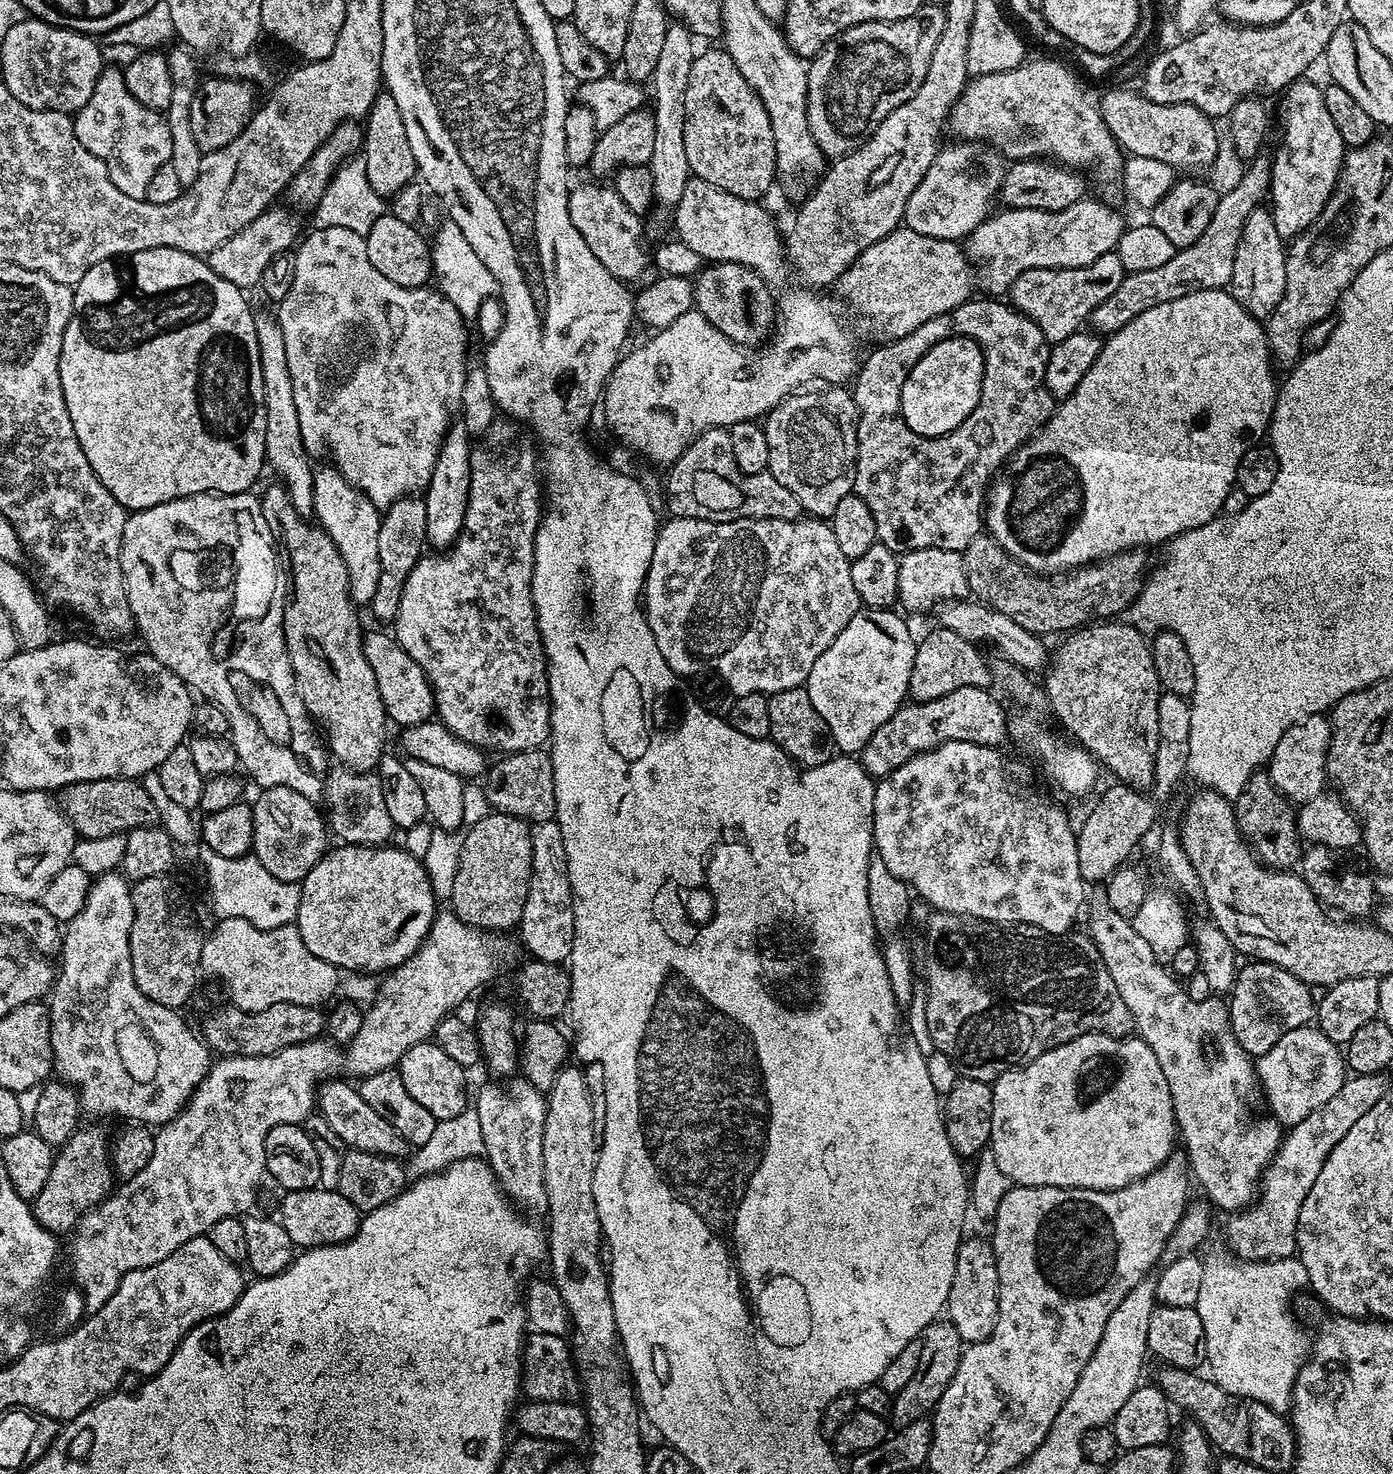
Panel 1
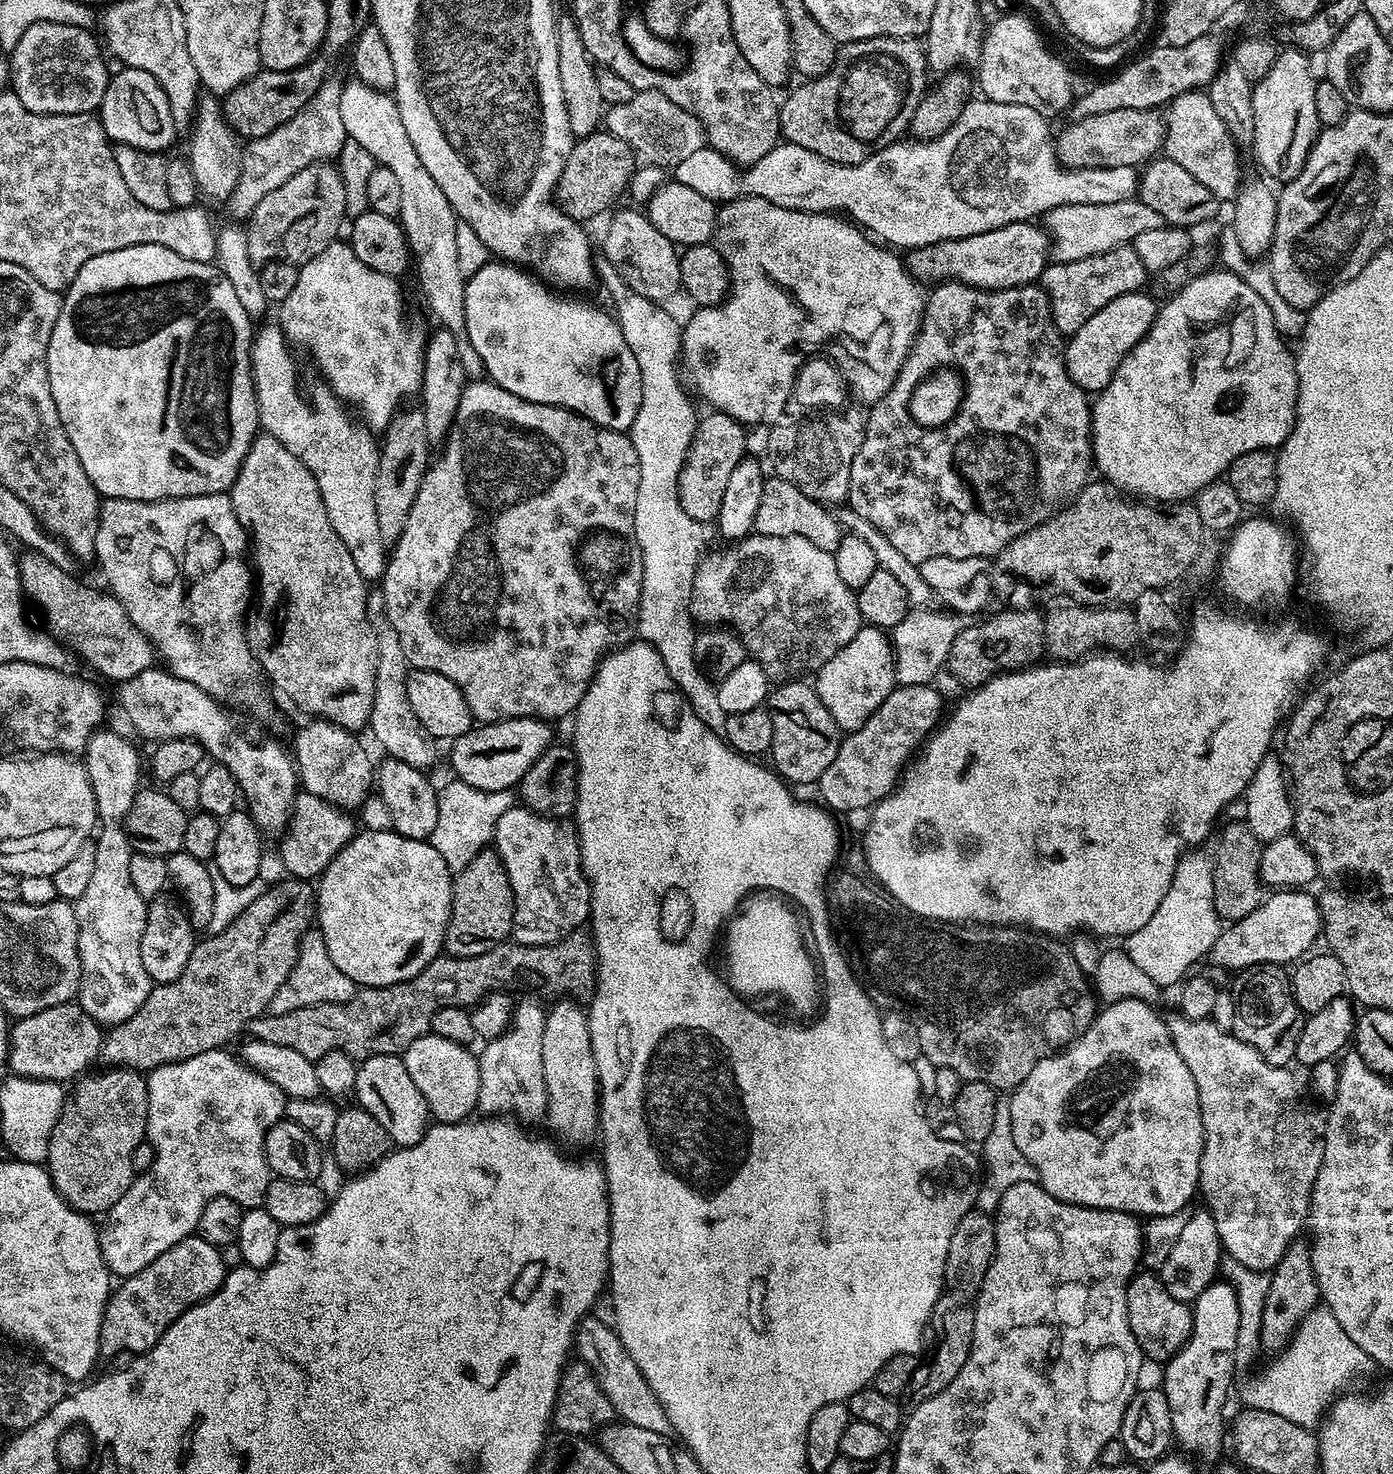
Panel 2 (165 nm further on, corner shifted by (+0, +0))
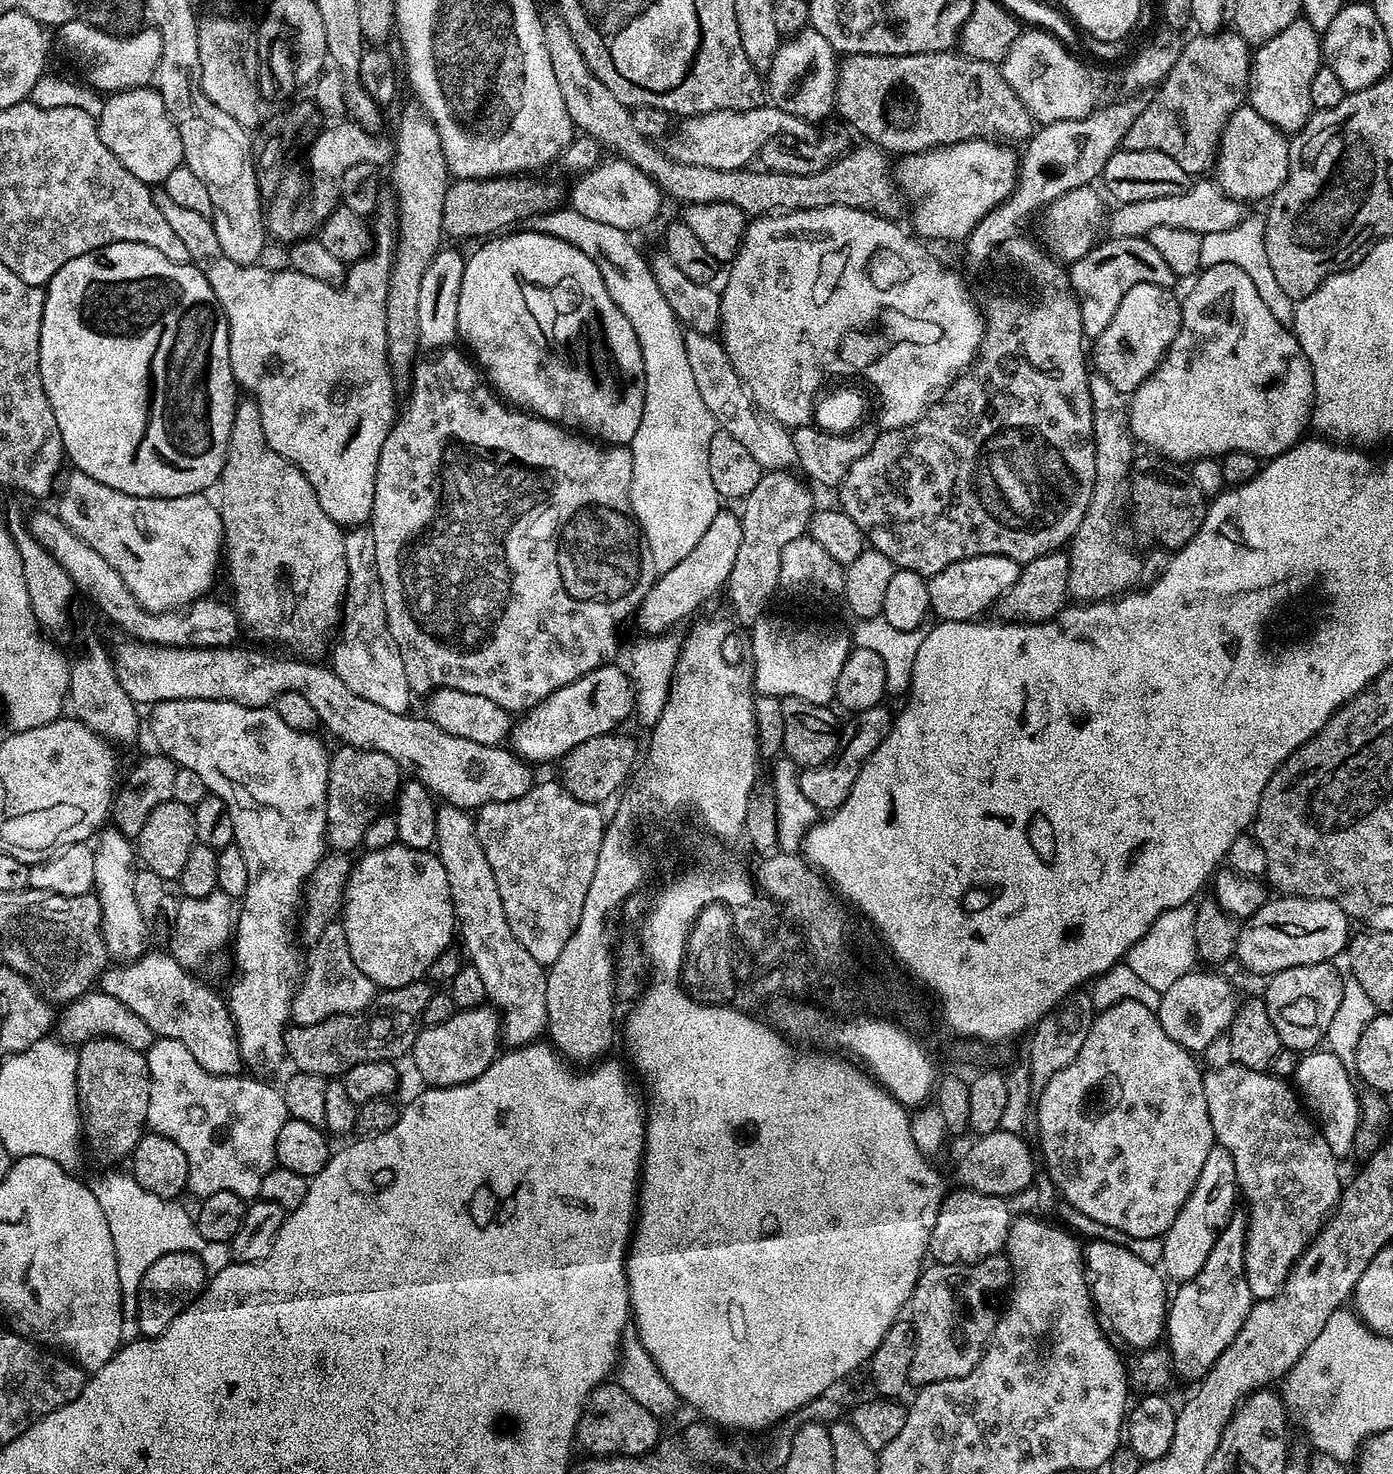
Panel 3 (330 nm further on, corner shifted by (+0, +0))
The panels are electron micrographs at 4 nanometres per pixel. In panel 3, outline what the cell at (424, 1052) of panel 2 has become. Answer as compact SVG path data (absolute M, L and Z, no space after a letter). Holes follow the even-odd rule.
M491 1006L469 1008L458 1010L438 1026L421 1027L412 1044L410 1060L416 1063L416 1072L425 1085L458 1086L477 1080L495 1062L501 1044L500 1013Z

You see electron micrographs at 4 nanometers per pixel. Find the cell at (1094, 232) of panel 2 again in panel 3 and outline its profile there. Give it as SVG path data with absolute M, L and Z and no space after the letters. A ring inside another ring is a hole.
M1200 178L1189 186L1182 194L1174 194L1170 198L1150 198L1133 204L1120 204L1110 212L1110 230L1112 236L1148 237L1150 230L1158 230L1158 226L1174 226L1174 230L1194 230L1194 234L1206 236L1221 233L1236 227L1245 218L1245 205L1239 200L1230 198L1217 186L1215 179Z

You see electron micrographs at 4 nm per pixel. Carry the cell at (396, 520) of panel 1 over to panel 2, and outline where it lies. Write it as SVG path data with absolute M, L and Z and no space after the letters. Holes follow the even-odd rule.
M419 406L401 407L392 416L392 421L382 433L379 445L378 474L374 478L374 510L378 514L378 530L386 546L396 543L418 496L418 486L430 463L430 441L426 434L426 418Z

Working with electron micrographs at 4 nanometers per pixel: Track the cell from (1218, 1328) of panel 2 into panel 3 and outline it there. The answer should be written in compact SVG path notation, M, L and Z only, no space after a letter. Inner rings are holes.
M1233 1214L1228 1225L1216 1235L1214 1247L1206 1257L1202 1270L1184 1284L1179 1285L1171 1297L1166 1321L1166 1348L1172 1357L1177 1377L1199 1382L1218 1362L1222 1350L1234 1342L1246 1314L1254 1303L1250 1286L1244 1273L1244 1233L1246 1220L1243 1215ZM1168 1340L1168 1344L1167 1344Z

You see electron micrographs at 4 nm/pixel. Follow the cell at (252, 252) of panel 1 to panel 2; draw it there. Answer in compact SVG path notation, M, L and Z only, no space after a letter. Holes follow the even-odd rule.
M332 162L306 166L278 190L270 190L252 211L246 224L252 263L259 266L271 260L289 260L297 266L305 264L334 243L344 220L346 224L346 186L342 186L339 167Z

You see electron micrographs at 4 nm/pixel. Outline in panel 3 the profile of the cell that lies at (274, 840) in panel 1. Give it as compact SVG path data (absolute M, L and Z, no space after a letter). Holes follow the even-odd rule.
M347 746L337 747L337 752L331 753L328 762L328 793L326 794L326 818L328 819L328 834L326 837L326 844L333 852L347 852L349 854L355 853L355 848L358 849L364 843L364 835L367 828L372 824L373 820L376 820L385 811L384 808L393 803L396 799L396 793L399 792L402 783L402 769L398 762L394 762L394 758L390 758L386 754L378 754L378 750L362 750L361 748L349 748Z

